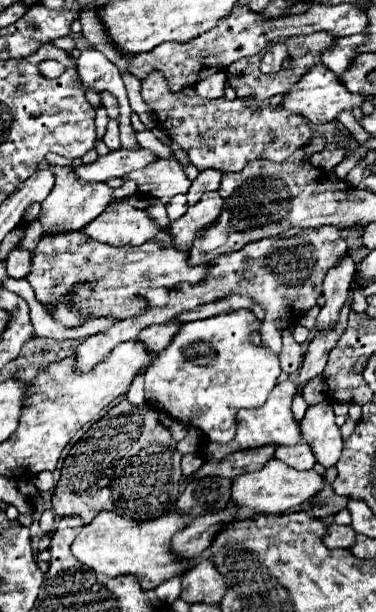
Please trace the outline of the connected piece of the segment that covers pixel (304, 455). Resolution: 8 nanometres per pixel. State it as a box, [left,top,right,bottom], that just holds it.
[275,443,315,471]

